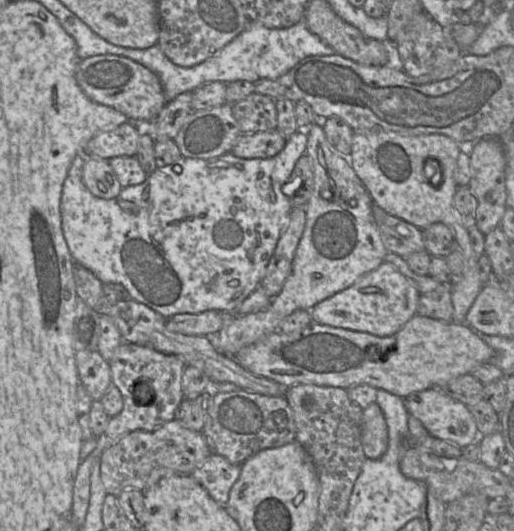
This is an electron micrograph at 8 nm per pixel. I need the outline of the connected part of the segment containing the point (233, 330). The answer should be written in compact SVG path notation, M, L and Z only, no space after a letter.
M316 118L308 128L306 154L312 161L314 183L311 197L305 206L306 225L295 252L291 273L281 292L271 300L266 309L242 316L229 314L229 320L220 329L218 336L213 338L217 351L228 357L235 357L243 348L276 332L280 323L294 311L310 311L323 300L352 286L363 275L377 269L388 253L372 214L372 198L353 170L348 157L338 154L330 147L322 126L323 120Z

